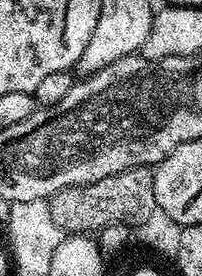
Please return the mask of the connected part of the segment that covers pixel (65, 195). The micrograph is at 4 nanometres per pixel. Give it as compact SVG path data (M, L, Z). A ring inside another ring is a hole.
M140 165L107 179L86 185L68 185L48 198L49 211L61 231L69 235L93 235L109 225L141 225L158 212L153 169Z

